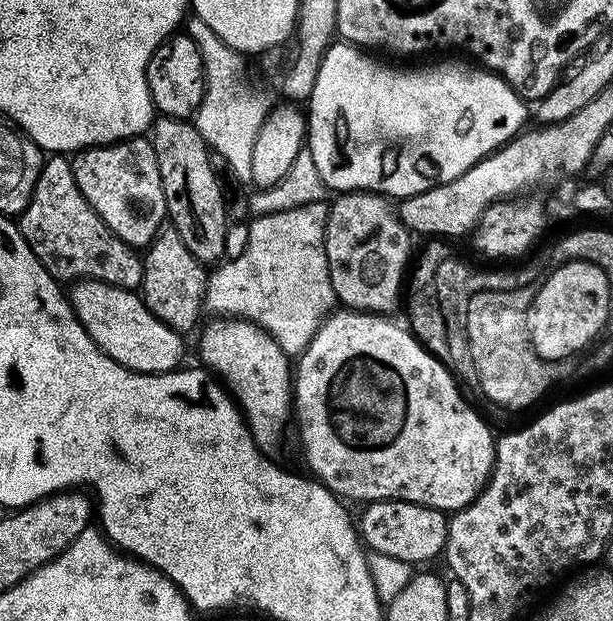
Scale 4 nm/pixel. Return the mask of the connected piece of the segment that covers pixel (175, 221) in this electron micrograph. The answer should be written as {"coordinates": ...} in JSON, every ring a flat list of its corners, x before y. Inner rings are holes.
{"coordinates":[[156,116,149,130,149,140,161,171,170,228,181,235,181,243,193,251,196,259,204,263,218,262,225,251,229,218,227,205,223,202,223,189,219,186,220,174,211,165,211,149,194,123,182,117]]}

